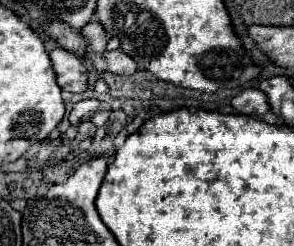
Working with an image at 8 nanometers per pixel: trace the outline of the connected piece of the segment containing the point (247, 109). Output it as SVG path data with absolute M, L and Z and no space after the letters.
M258 88L242 90L238 96L232 98L230 106L232 106L234 112L250 114L250 116L264 116L270 110L266 94L262 90L258 90Z

